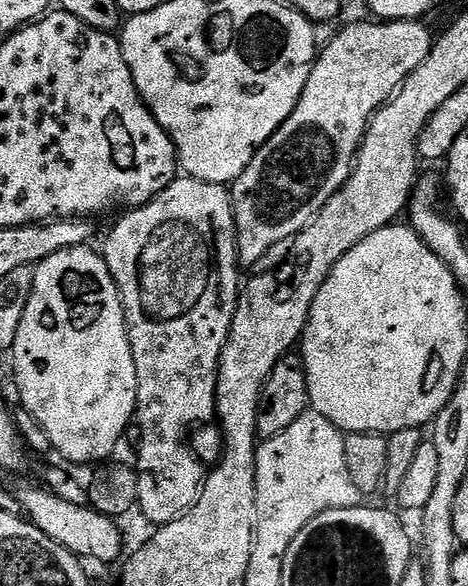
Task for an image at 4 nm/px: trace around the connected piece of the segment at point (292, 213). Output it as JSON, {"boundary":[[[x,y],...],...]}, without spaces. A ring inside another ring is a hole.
{"boundary":[[[395,20],[371,23],[375,24],[351,24],[348,28],[341,29],[339,33],[336,31],[332,35],[331,40],[321,48],[315,57],[315,65],[309,74],[309,82],[305,82],[305,90],[301,90],[301,98],[297,102],[293,114],[289,114],[289,118],[285,118],[285,122],[276,130],[273,138],[269,138],[269,142],[265,142],[265,146],[261,146],[261,150],[257,150],[253,162],[249,162],[249,166],[245,166],[245,174],[241,174],[241,178],[237,178],[235,183],[230,185],[231,202],[235,205],[235,247],[239,249],[240,265],[255,264],[258,260],[263,259],[266,261],[273,249],[282,240],[296,236],[323,209],[325,202],[329,202],[329,198],[333,198],[333,194],[337,194],[341,190],[343,183],[351,177],[351,169],[355,167],[355,155],[359,153],[359,143],[363,140],[363,135],[367,133],[367,125],[375,117],[375,113],[407,81],[409,74],[413,74],[413,70],[417,70],[417,66],[421,66],[421,62],[425,62],[425,58],[431,53],[433,35],[431,36],[430,30],[423,25],[423,22],[419,20]]]}

